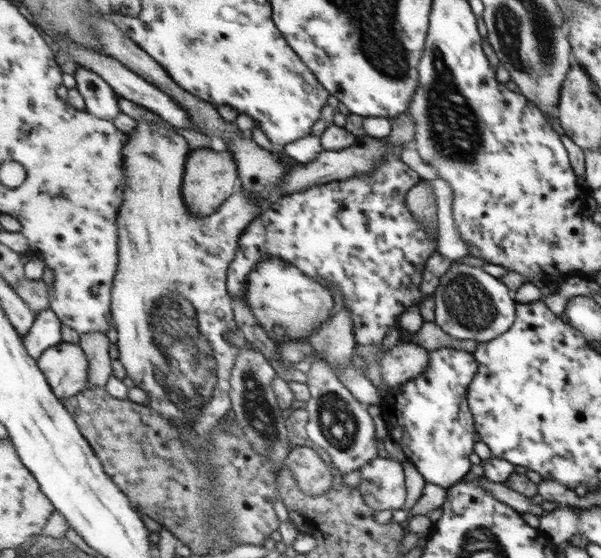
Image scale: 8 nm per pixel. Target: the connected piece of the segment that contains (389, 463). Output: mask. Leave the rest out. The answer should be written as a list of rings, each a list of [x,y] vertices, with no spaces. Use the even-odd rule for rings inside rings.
[[[378,457],[361,466],[359,471],[361,481],[356,487],[374,511],[404,508],[407,488],[404,486],[404,472],[400,461]]]

